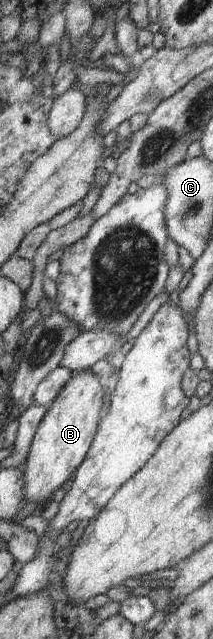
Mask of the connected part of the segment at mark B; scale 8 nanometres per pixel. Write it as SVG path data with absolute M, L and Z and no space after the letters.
M91 369L82 370L81 374L72 375L65 382L58 396L49 405L49 409L44 413L43 419L37 426L37 431L33 436L26 457L24 471L24 495L26 501L33 501L33 503L39 501L40 505L38 507L43 508L49 495L53 491L57 491L60 485L73 475L73 471L85 459L94 435L98 430L98 423L102 420L104 390L104 379L100 379Z

